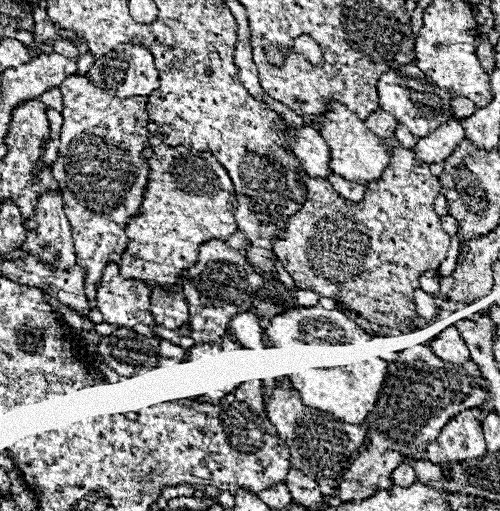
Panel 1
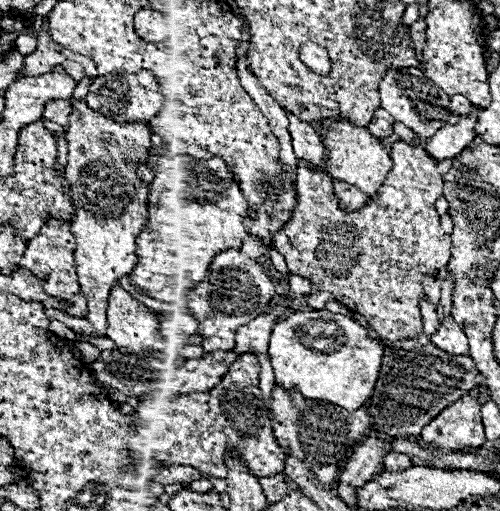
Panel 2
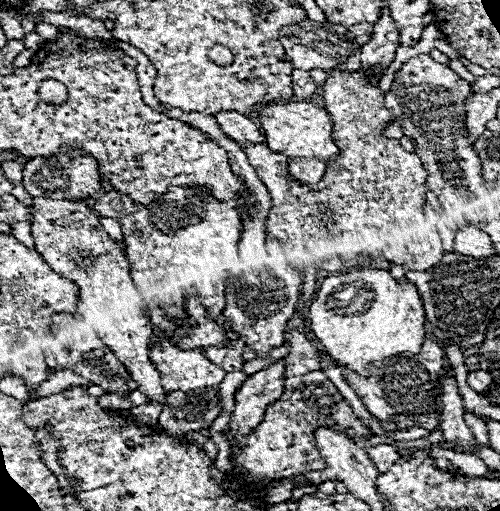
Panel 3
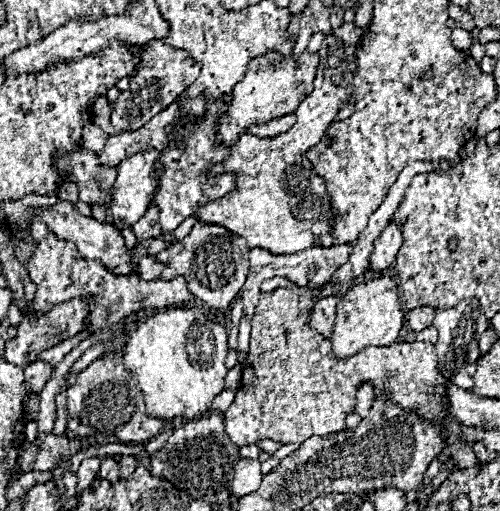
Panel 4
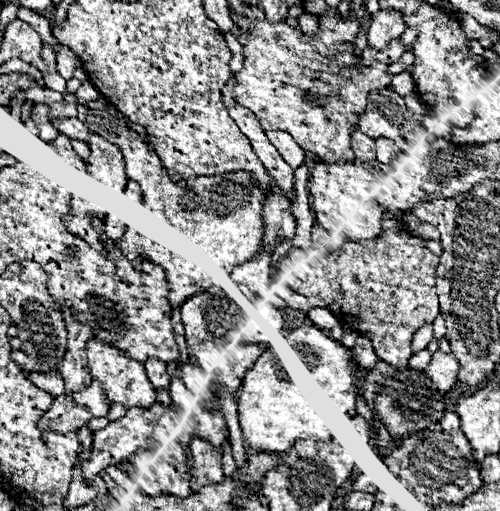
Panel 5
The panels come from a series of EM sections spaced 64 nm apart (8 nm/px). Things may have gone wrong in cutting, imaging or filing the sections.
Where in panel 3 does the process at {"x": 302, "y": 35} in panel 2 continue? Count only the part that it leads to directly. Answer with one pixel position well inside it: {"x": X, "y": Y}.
{"x": 217, "y": 5}

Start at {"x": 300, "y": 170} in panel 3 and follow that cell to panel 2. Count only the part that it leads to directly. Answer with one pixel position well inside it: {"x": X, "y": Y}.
{"x": 351, "y": 199}

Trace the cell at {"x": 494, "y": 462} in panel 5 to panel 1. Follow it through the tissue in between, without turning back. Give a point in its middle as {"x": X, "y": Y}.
{"x": 496, "y": 430}

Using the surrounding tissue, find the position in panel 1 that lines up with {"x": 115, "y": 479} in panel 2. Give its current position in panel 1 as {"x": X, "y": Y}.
{"x": 119, "y": 486}

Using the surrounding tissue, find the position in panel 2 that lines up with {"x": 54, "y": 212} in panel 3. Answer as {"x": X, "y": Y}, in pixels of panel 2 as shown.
{"x": 99, "y": 133}

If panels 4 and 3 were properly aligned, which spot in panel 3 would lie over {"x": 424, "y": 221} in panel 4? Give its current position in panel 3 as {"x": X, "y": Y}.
{"x": 202, "y": 84}

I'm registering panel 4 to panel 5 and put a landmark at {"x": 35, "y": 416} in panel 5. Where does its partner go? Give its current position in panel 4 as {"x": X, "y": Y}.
{"x": 52, "y": 134}

